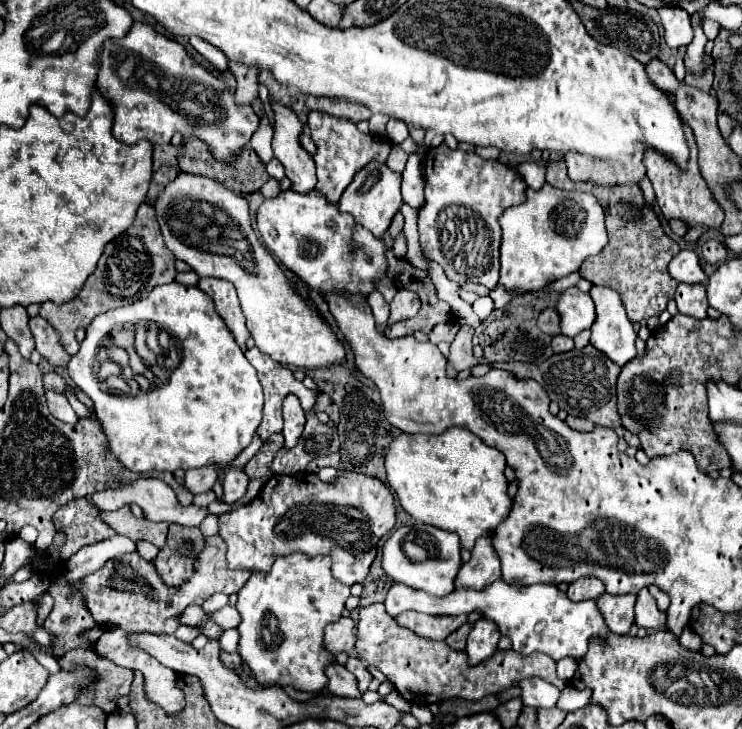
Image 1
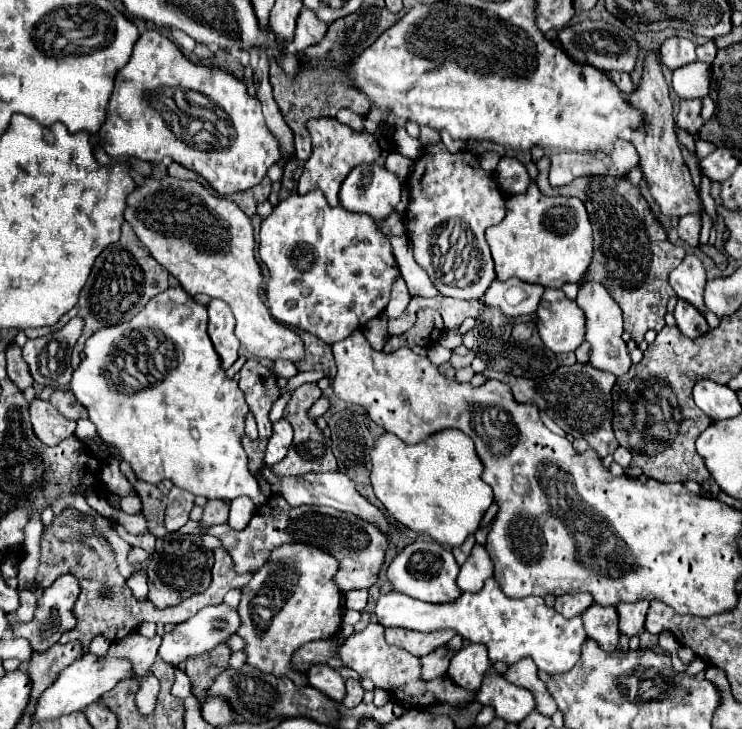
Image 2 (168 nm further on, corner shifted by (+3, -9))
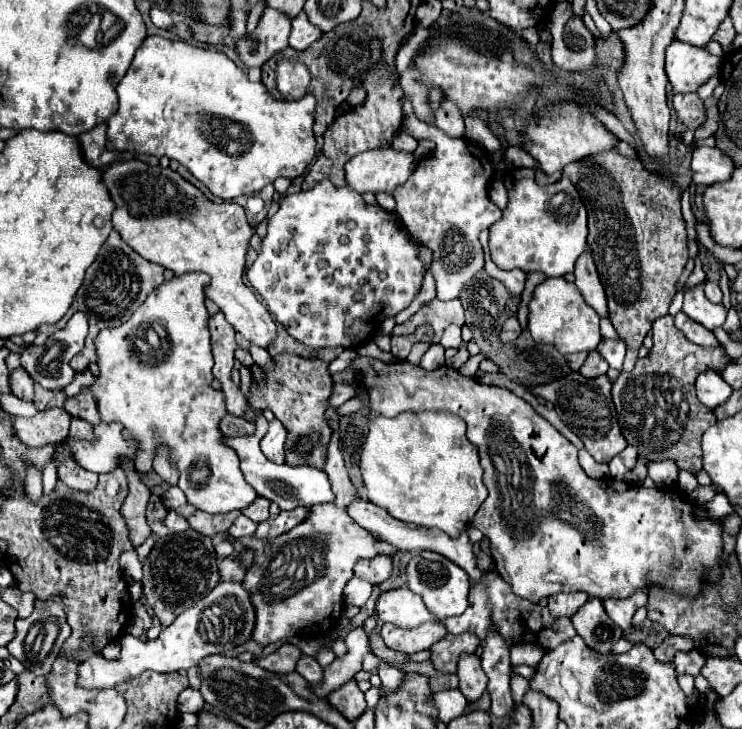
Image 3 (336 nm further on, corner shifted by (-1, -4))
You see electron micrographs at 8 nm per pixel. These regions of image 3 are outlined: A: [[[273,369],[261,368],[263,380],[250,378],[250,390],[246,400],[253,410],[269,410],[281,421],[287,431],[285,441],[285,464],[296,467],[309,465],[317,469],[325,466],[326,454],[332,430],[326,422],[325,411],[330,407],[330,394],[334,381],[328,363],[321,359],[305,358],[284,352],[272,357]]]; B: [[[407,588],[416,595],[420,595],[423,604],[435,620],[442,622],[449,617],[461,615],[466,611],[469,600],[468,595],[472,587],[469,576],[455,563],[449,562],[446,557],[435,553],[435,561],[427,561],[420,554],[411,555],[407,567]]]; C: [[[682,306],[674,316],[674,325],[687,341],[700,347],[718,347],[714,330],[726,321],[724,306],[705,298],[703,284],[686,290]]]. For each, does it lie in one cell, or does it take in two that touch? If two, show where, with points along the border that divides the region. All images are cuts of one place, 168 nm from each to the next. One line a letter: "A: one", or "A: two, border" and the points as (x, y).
A: one
B: one
C: two, border (681, 312), (684, 312), (690, 318), (713, 332)

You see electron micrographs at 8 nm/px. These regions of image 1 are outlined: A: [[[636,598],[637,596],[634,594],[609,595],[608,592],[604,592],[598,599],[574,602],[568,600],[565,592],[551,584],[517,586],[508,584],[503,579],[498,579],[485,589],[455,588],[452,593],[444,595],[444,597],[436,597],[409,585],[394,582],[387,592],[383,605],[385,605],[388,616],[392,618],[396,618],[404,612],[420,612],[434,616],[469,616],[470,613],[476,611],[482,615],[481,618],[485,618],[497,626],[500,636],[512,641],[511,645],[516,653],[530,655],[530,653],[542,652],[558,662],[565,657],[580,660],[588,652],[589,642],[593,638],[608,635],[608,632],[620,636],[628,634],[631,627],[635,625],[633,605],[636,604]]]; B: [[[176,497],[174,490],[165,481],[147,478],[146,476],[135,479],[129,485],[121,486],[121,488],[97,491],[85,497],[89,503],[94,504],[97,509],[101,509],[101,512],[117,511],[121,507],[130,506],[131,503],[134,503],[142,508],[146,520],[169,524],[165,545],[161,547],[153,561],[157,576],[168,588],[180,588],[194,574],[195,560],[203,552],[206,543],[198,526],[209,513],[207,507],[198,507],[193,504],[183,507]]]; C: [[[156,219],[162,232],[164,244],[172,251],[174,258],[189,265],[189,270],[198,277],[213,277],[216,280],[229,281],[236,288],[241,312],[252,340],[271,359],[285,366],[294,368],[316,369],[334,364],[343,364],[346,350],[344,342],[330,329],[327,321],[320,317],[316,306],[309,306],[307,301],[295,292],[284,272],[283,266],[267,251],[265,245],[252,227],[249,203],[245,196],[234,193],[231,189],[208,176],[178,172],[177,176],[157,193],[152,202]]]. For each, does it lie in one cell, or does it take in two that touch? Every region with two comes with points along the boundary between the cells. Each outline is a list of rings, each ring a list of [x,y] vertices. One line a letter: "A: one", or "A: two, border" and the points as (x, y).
A: two, border (595, 600), (596, 608), (609, 631)
B: two, border (169, 524), (173, 522), (184, 526), (197, 527)
C: one

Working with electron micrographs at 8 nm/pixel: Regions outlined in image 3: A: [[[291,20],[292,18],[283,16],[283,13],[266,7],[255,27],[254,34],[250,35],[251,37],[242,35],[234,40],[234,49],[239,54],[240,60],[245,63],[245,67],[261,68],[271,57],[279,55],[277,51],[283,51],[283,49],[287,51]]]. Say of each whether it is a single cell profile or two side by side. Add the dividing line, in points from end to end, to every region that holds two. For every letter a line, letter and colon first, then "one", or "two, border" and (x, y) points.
A: one

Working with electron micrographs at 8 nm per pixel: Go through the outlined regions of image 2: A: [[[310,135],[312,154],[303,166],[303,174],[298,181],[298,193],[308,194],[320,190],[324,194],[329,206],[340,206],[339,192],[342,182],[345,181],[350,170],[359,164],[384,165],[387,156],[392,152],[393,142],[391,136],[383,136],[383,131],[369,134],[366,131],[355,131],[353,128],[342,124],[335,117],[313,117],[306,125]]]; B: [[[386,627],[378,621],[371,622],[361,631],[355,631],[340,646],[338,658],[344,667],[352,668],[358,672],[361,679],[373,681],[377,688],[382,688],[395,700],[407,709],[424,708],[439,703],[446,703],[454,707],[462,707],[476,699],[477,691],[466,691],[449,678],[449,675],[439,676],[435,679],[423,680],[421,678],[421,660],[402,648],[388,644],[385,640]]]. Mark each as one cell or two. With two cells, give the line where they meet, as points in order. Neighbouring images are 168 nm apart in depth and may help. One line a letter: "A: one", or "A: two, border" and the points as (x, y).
A: one
B: one

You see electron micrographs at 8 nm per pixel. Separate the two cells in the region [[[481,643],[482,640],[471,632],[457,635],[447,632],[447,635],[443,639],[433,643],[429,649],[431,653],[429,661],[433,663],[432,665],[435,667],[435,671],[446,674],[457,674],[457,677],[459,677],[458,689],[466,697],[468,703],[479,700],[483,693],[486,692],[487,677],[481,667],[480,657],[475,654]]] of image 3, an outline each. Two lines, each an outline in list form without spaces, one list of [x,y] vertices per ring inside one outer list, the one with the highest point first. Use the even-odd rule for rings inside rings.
[[[466,632],[447,635],[431,645],[430,659],[435,671],[453,674],[457,672],[458,661],[464,654],[475,654],[482,640],[474,633]]]
[[[464,654],[458,661],[458,689],[468,703],[480,699],[487,687],[487,677],[481,667],[480,657],[476,654]]]

